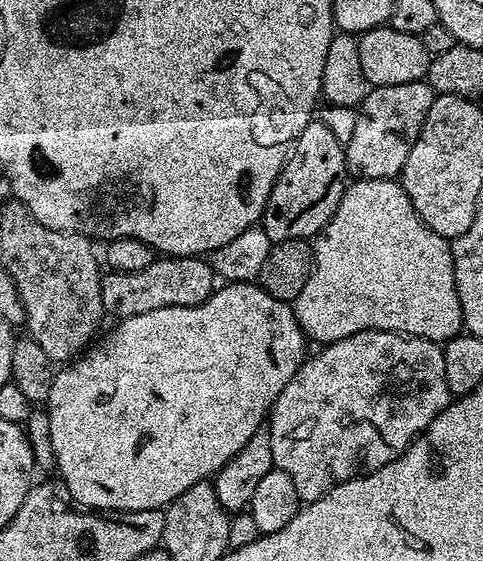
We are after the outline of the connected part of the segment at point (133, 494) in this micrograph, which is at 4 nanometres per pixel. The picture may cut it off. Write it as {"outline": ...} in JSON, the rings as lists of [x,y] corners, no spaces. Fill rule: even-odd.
{"outline":[[[225,282],[217,286],[206,301],[193,307],[154,309],[154,313],[142,313],[129,319],[120,319],[117,324],[104,340],[101,338],[93,342],[83,354],[55,372],[46,402],[50,419],[50,440],[53,442],[56,458],[55,470],[60,471],[59,478],[68,490],[69,496],[81,508],[97,513],[159,511],[167,508],[168,504],[178,497],[182,497],[182,493],[186,493],[190,485],[211,480],[217,471],[221,471],[239,453],[242,445],[246,445],[246,441],[250,441],[250,437],[254,437],[254,433],[265,426],[278,393],[286,389],[286,381],[294,377],[294,373],[306,358],[306,336],[296,321],[295,310],[281,299],[266,293],[264,288],[255,282]]]}

